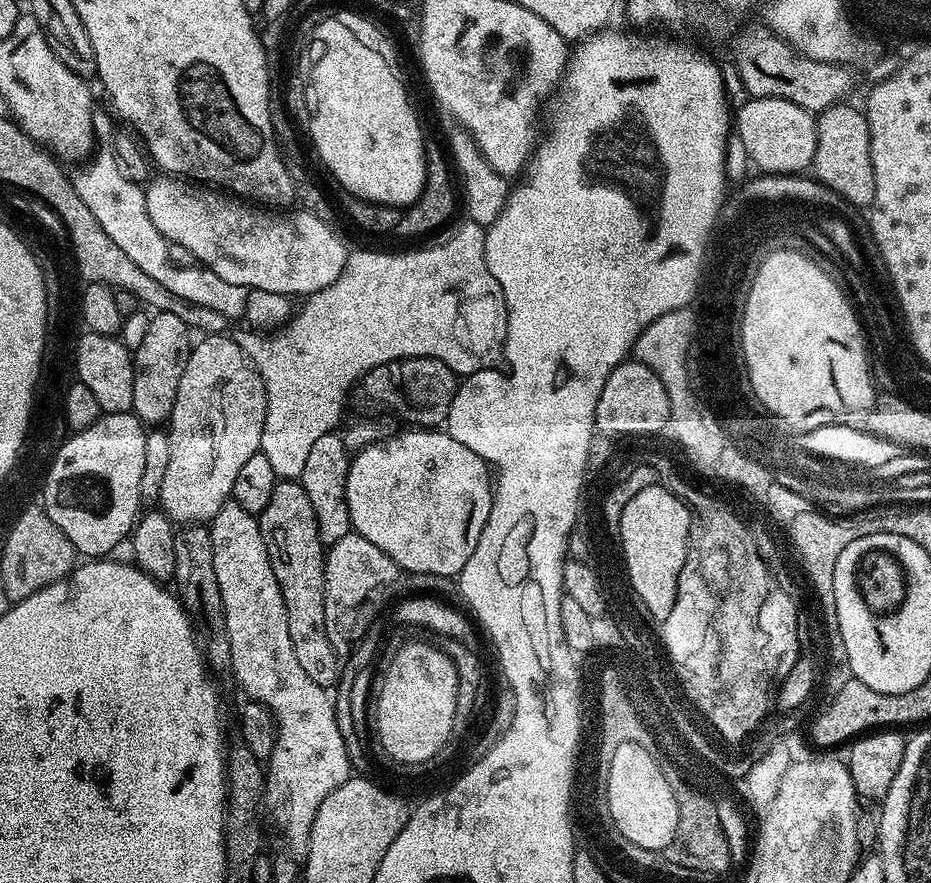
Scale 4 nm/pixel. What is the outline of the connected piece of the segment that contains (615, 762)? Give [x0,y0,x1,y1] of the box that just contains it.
[608,744,678,854]

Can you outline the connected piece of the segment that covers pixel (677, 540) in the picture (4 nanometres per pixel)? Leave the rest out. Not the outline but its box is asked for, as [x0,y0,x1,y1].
[619,482,692,614]

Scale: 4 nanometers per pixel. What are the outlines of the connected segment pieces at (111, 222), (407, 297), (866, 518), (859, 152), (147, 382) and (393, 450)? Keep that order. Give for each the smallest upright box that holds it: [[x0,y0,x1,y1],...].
[[73,108,250,320],[234,218,508,480],[792,507,888,640],[810,102,874,210],[132,312,194,426],[346,430,494,577]]

